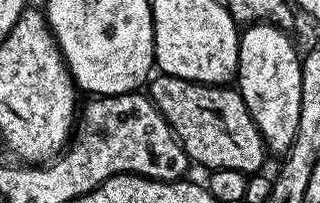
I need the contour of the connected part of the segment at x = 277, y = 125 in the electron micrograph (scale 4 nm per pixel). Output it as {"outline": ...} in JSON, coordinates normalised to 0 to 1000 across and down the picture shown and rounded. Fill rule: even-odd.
{"outline":[[[834,108],[775,123],[747,177],[747,296],[741,300],[741,438],[772,512],[788,586],[828,695],[844,754],[894,764],[931,660],[934,552],[944,547],[944,291],[913,182],[859,123]]]}

